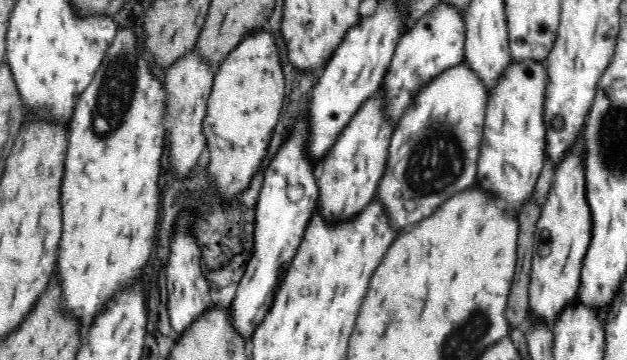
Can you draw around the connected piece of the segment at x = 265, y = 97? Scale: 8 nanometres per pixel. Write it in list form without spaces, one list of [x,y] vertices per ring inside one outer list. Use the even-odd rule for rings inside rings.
[[[265,23],[255,33],[245,36],[245,39],[233,48],[220,63],[212,85],[207,105],[207,115],[203,121],[206,145],[211,157],[209,171],[213,179],[219,183],[223,195],[230,202],[243,188],[249,187],[253,173],[256,173],[262,159],[267,154],[269,139],[279,114],[282,111],[285,99],[285,74],[281,63],[280,37],[277,26]]]

